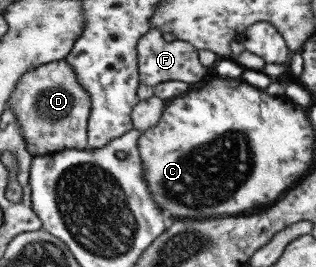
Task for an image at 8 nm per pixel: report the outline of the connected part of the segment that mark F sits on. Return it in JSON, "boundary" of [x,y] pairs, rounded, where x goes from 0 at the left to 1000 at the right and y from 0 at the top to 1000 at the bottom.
{"boundary":[[[475,101],[440,146],[430,169],[434,273],[440,307],[487,330],[525,303],[570,303],[604,326],[646,307],[652,255],[627,228],[623,187],[601,161],[535,146],[494,101]]]}

